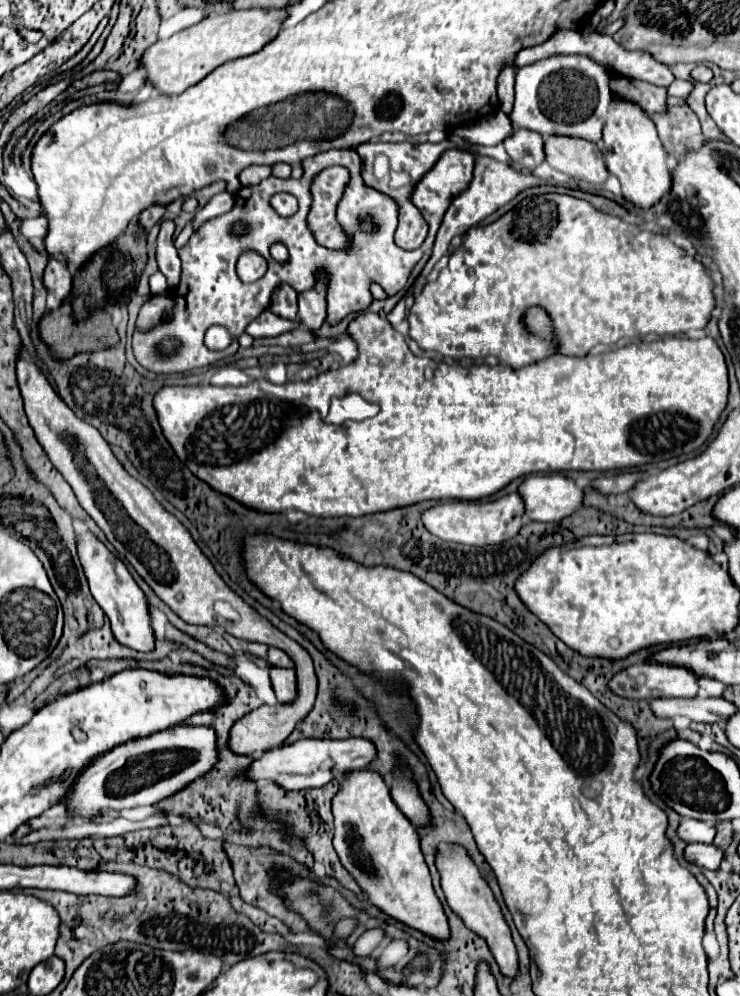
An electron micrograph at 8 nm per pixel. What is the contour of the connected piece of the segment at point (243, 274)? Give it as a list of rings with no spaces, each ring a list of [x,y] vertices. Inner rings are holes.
[[[242,253],[236,265],[236,273],[242,283],[258,281],[266,273],[266,261],[258,253]]]

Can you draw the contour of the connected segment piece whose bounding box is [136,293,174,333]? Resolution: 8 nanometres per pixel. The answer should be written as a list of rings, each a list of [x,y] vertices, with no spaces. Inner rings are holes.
[[[154,295],[148,303],[142,305],[140,309],[140,315],[138,315],[138,321],[136,321],[136,329],[142,331],[142,333],[148,333],[148,329],[156,327],[162,317],[172,311],[174,307],[174,299],[170,295]]]

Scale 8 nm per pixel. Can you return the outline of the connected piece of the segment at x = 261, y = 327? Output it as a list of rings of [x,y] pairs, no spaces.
[[[269,309],[264,311],[259,317],[252,321],[245,331],[252,337],[276,337],[288,329],[300,327],[300,321],[288,321],[282,317],[276,317]]]

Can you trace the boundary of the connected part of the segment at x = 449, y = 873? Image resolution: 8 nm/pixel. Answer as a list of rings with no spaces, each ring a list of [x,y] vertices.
[[[452,845],[450,849],[452,849],[450,857],[444,857],[442,853],[438,853],[438,859],[436,859],[438,871],[442,875],[442,891],[446,895],[446,901],[452,907],[452,911],[458,913],[462,917],[462,921],[472,931],[476,931],[480,937],[484,937],[488,941],[488,945],[494,953],[494,959],[498,961],[502,973],[508,975],[508,977],[514,977],[516,971],[518,971],[518,955],[516,955],[516,947],[514,947],[514,941],[512,941],[512,935],[510,935],[510,927],[506,925],[506,921],[502,917],[502,911],[500,911],[496,899],[494,899],[490,887],[480,877],[478,867],[468,857],[468,853],[458,845]]]

